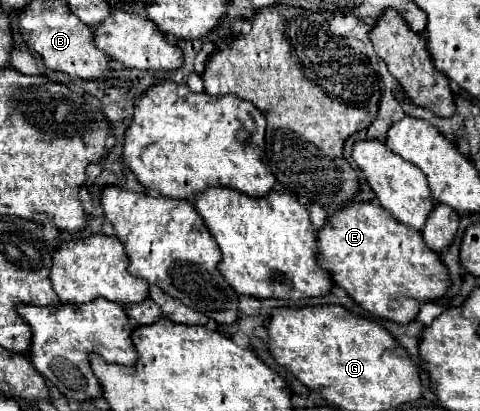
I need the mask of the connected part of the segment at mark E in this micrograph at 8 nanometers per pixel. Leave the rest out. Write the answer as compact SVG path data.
M374 202L350 204L326 220L326 224L318 230L318 262L326 270L330 270L334 284L344 288L348 296L354 298L366 312L398 324L408 324L416 320L420 306L424 302L436 302L444 298L452 284L446 264L434 250L426 246L422 234L398 222L390 212Z

